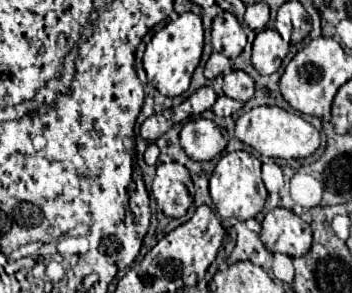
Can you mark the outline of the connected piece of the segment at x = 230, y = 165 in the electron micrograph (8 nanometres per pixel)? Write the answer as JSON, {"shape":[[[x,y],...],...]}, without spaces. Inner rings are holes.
{"shape":[[[235,151],[235,153],[223,155],[209,179],[209,191],[215,203],[215,209],[223,219],[235,217],[239,221],[247,221],[255,217],[257,213],[261,213],[267,199],[267,189],[261,179],[261,161],[247,151]]]}

